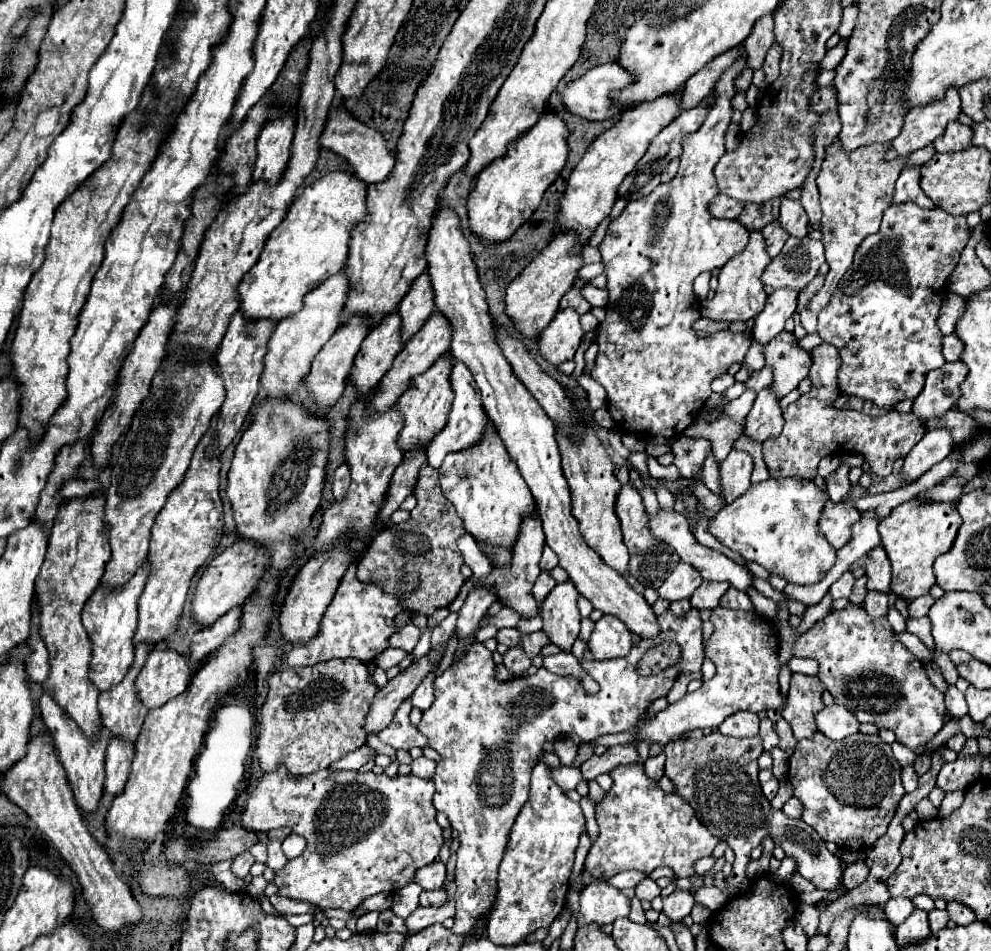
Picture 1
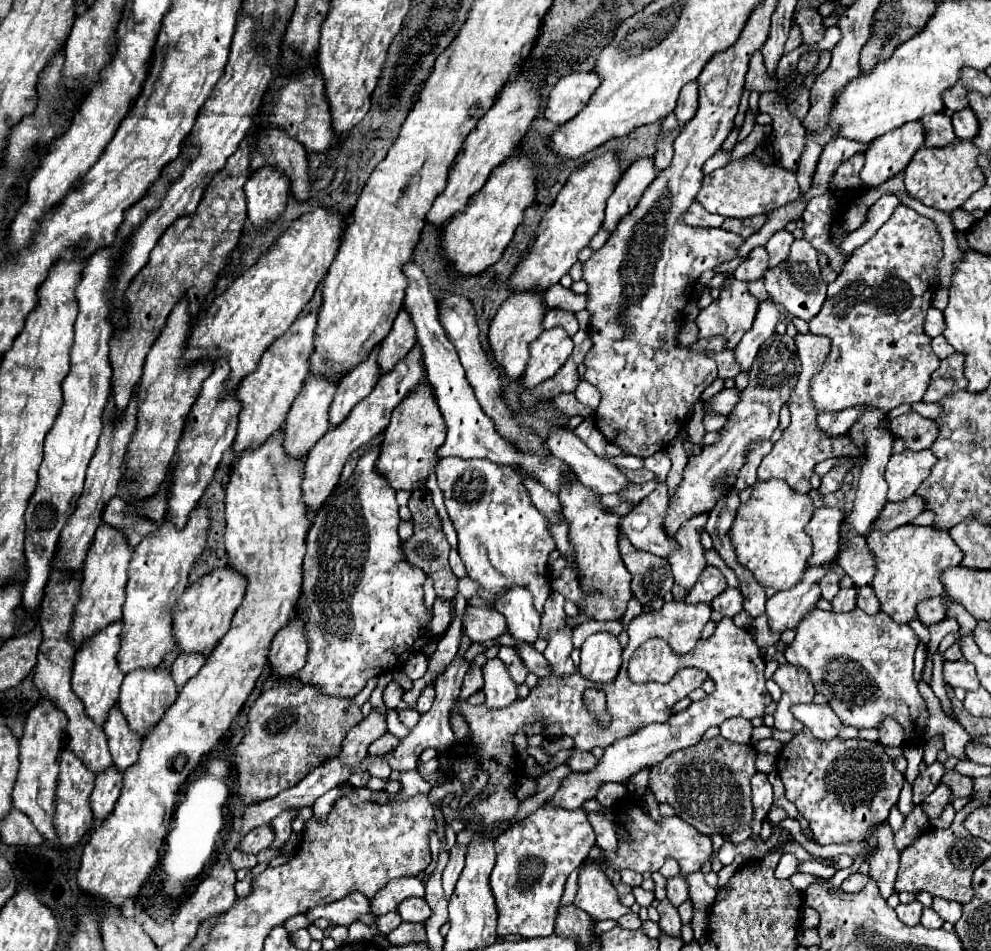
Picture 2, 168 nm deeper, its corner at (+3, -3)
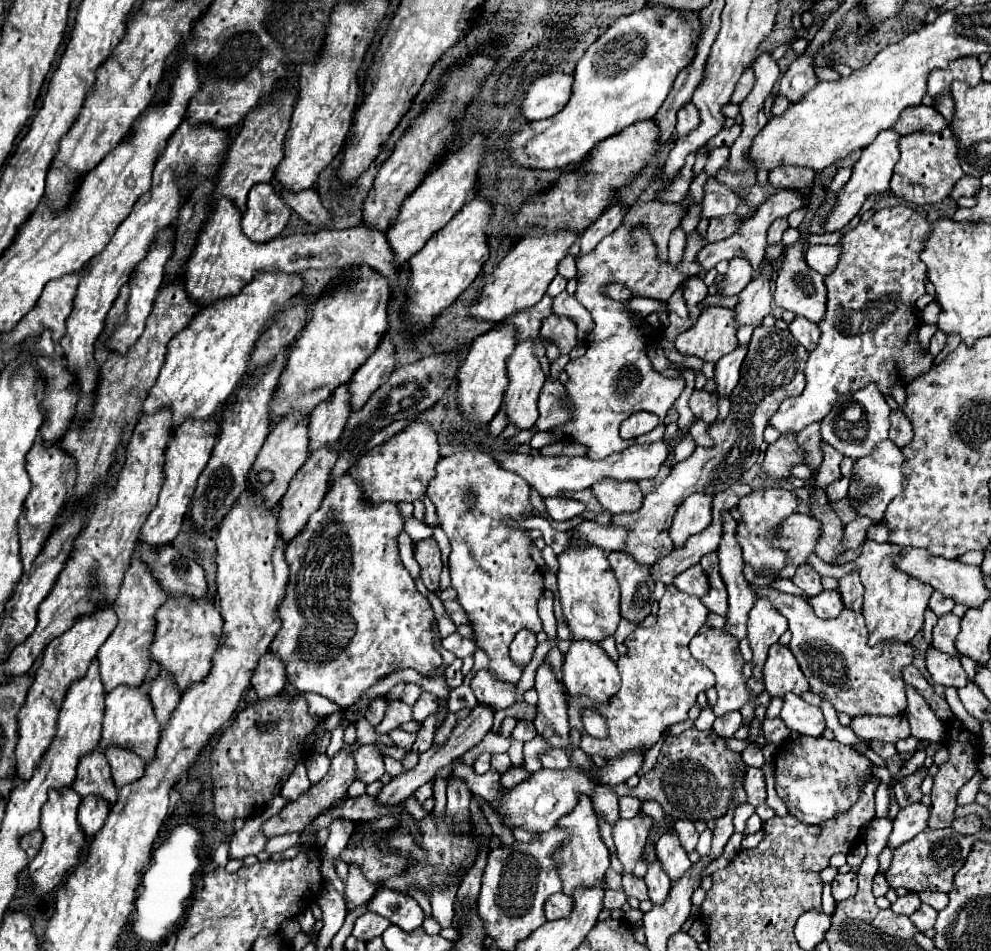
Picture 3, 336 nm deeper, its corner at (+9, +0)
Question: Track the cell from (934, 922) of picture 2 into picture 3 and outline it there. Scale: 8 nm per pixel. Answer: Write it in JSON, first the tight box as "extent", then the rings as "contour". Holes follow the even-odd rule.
{"extent":[910,905,936,931],"contour":[[[920,905],[918,911],[914,911],[910,915],[912,923],[920,929],[920,931],[928,931],[934,927],[934,919],[936,919],[936,911],[930,905]]]}

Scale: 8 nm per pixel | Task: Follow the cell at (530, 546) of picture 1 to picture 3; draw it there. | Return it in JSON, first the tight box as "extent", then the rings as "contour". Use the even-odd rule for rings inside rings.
{"extent":[510,629,538,667],"contour":[[[522,629],[522,631],[516,635],[516,639],[512,641],[512,645],[510,645],[510,657],[512,657],[512,661],[514,661],[516,665],[526,667],[526,665],[530,663],[532,655],[534,655],[536,645],[538,645],[536,635],[530,633],[530,631],[526,631],[526,629]]]}

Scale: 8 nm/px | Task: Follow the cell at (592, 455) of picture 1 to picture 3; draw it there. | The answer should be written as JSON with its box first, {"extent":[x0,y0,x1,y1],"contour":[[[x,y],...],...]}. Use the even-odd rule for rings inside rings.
{"extent":[558,547,620,643],"contour":[[[582,547],[578,551],[566,551],[558,557],[558,593],[562,601],[562,613],[570,629],[572,641],[592,641],[600,643],[602,639],[614,635],[620,623],[620,591],[610,575],[610,565],[606,563],[606,553],[598,547]]]}

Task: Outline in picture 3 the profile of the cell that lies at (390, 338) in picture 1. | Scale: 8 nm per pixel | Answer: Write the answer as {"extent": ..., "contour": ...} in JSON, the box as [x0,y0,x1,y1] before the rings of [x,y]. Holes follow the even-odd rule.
{"extent":[308,385,350,451],"contour":[[[342,385],[326,403],[320,403],[310,415],[308,423],[308,451],[330,447],[342,437],[342,429],[350,415],[348,385]]]}

